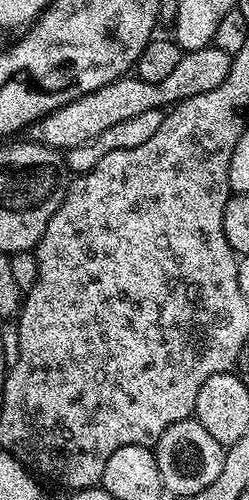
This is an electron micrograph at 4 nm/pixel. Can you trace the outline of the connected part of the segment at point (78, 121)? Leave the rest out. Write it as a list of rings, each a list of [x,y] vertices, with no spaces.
[[[208,46],[201,50],[184,52],[181,62],[177,62],[177,66],[162,82],[145,82],[134,74],[128,74],[101,86],[101,90],[93,90],[93,94],[79,96],[64,108],[53,110],[34,125],[34,139],[45,147],[56,150],[81,146],[89,142],[89,138],[97,138],[97,134],[109,130],[109,126],[125,122],[125,118],[137,118],[137,114],[145,114],[145,110],[154,108],[166,109],[193,98],[193,94],[209,94],[209,90],[225,82],[225,74],[230,69],[231,61],[227,52],[220,48]]]

